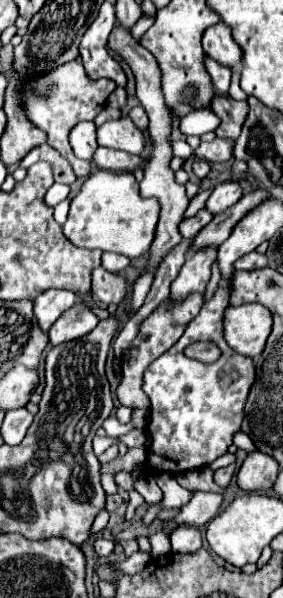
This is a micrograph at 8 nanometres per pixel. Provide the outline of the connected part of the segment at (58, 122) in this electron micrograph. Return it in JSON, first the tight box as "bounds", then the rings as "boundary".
{"bounds":[22,61,116,177],"boundary":[[[70,61],[24,87],[22,103],[24,103],[26,115],[30,117],[30,121],[36,127],[40,127],[48,133],[48,145],[54,147],[64,159],[70,161],[70,165],[78,177],[90,175],[90,161],[76,159],[76,155],[68,143],[70,129],[80,121],[94,119],[104,109],[106,99],[114,89],[116,89],[116,83],[112,83],[112,79],[98,79],[98,81],[88,79],[80,61]]]}

